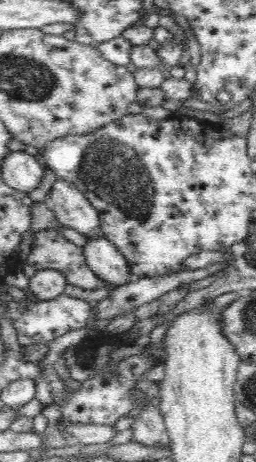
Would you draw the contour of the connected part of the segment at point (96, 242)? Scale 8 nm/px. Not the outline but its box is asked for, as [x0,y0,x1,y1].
[83,237,132,287]

